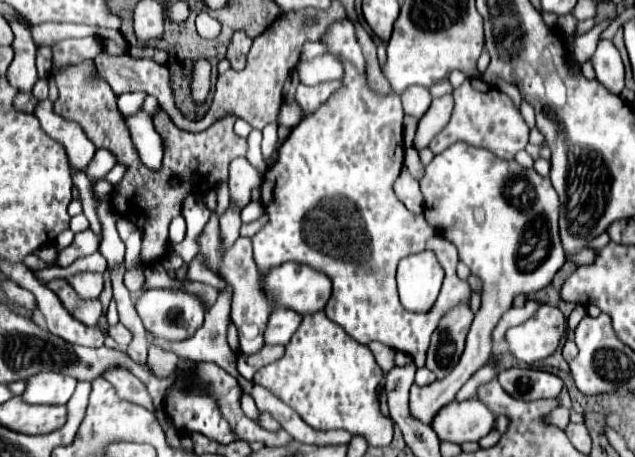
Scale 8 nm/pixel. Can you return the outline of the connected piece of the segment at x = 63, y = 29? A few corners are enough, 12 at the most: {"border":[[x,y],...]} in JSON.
{"border":[[43,23],[31,27],[37,47],[51,47],[61,39],[97,35],[87,25]]}

